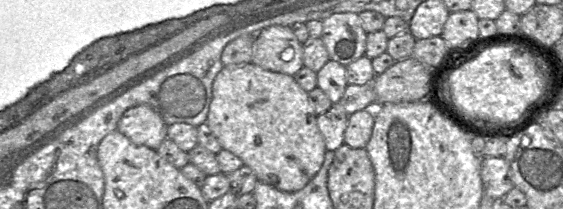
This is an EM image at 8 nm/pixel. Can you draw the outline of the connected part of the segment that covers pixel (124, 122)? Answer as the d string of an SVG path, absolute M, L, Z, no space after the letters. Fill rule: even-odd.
M138 105L124 112L117 130L137 145L157 150L168 139L168 125L147 105Z

